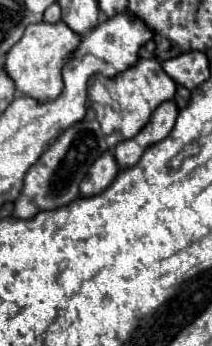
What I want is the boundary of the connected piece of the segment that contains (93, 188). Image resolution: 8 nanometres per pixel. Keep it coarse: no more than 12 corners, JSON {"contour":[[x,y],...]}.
{"contour":[[111,152],[93,162],[81,196],[97,196],[117,176]]}

